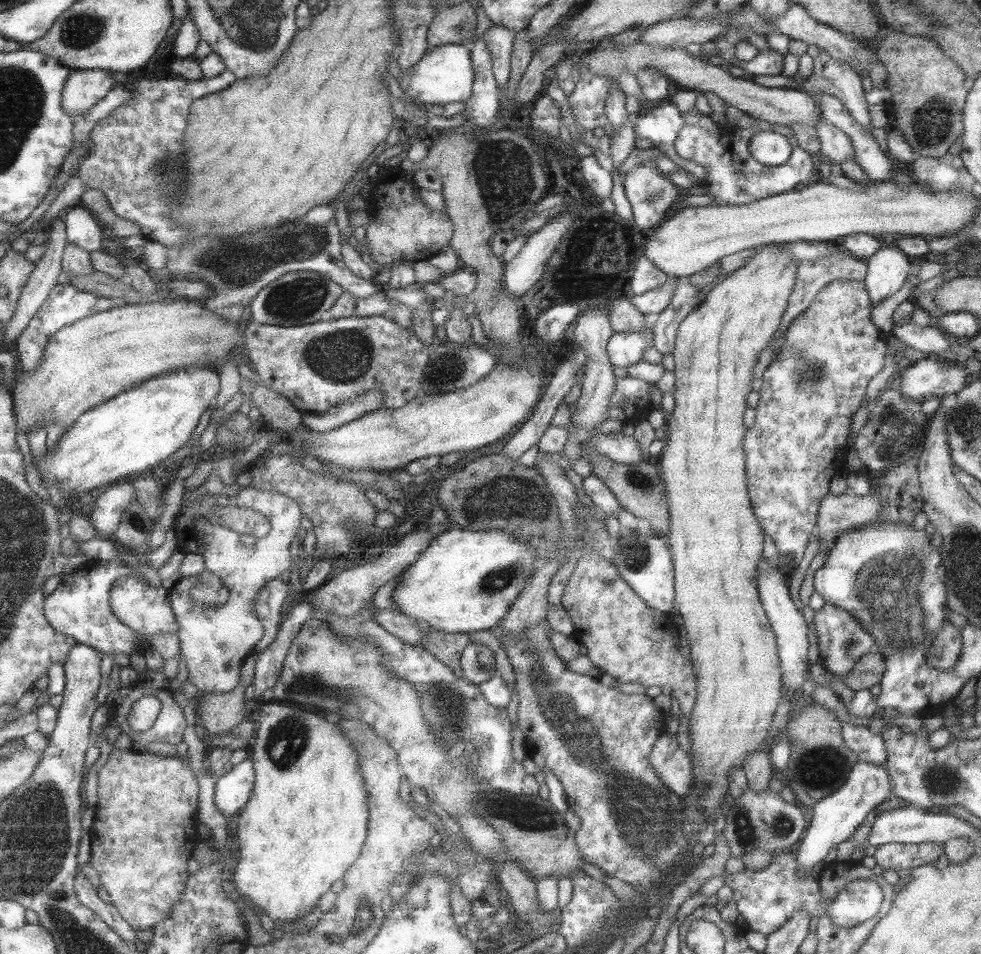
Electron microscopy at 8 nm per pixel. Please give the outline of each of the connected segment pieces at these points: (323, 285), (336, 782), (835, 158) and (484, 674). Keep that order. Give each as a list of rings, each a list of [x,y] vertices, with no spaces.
[[[310,271],[290,273],[258,292],[250,310],[255,322],[269,326],[305,326],[323,320],[327,311],[343,295],[344,289],[327,276]]]
[[[271,701],[260,708],[259,718],[256,721],[255,732],[251,740],[253,747],[253,763],[255,763],[255,786],[248,804],[242,810],[237,822],[237,835],[240,858],[234,872],[234,895],[242,902],[251,904],[257,913],[264,912],[277,925],[279,922],[294,921],[308,915],[313,907],[317,907],[320,898],[331,890],[331,886],[341,880],[352,868],[351,864],[360,857],[361,848],[364,848],[367,830],[369,829],[370,794],[366,788],[364,772],[359,761],[359,754],[353,748],[351,739],[342,733],[338,723],[331,724],[324,718],[324,713],[304,708],[301,705],[291,705],[285,702]]]
[[[822,120],[814,124],[820,142],[820,154],[831,163],[840,164],[843,160],[854,160],[854,150],[846,134],[835,128],[828,121]]]
[[[469,643],[463,651],[461,666],[465,679],[477,685],[489,681],[495,672],[493,651],[485,645]]]

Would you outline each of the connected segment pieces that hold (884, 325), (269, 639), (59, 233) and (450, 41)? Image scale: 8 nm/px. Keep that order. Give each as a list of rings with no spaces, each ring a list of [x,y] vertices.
[[[911,259],[911,272],[908,274],[905,284],[894,292],[891,296],[883,298],[872,308],[870,313],[871,322],[882,332],[889,333],[895,325],[892,319],[892,314],[898,304],[910,299],[911,287],[915,287],[920,283],[917,277],[919,271],[919,262],[912,262]]]
[[[277,577],[264,586],[260,596],[256,598],[256,609],[264,624],[264,637],[257,643],[254,652],[267,650],[278,635],[281,623],[281,608],[289,596],[289,584],[283,578]]]
[[[56,220],[55,223],[51,225],[51,229],[46,235],[46,242],[43,245],[44,254],[36,262],[35,270],[33,270],[32,277],[29,278],[27,286],[21,293],[20,300],[17,303],[16,313],[14,317],[6,324],[6,327],[3,328],[3,346],[11,346],[15,340],[17,341],[23,331],[30,325],[30,322],[33,320],[33,317],[40,311],[40,308],[47,302],[50,292],[53,291],[55,286],[59,285],[57,278],[62,272],[62,263],[64,259],[64,251],[68,246],[67,242],[67,226],[65,226],[65,220]]]
[[[468,1],[439,10],[428,32],[428,48],[465,44],[475,24],[475,10]]]

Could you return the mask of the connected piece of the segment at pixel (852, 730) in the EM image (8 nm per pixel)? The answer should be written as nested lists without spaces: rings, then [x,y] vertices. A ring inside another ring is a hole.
[[[853,722],[841,723],[840,735],[858,762],[884,767],[886,750],[881,735],[873,734],[864,723]]]

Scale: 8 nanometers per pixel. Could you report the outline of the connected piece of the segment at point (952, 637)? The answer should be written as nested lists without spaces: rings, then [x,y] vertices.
[[[948,620],[943,621],[926,650],[926,664],[935,670],[953,668],[961,652],[961,641],[960,630]]]

